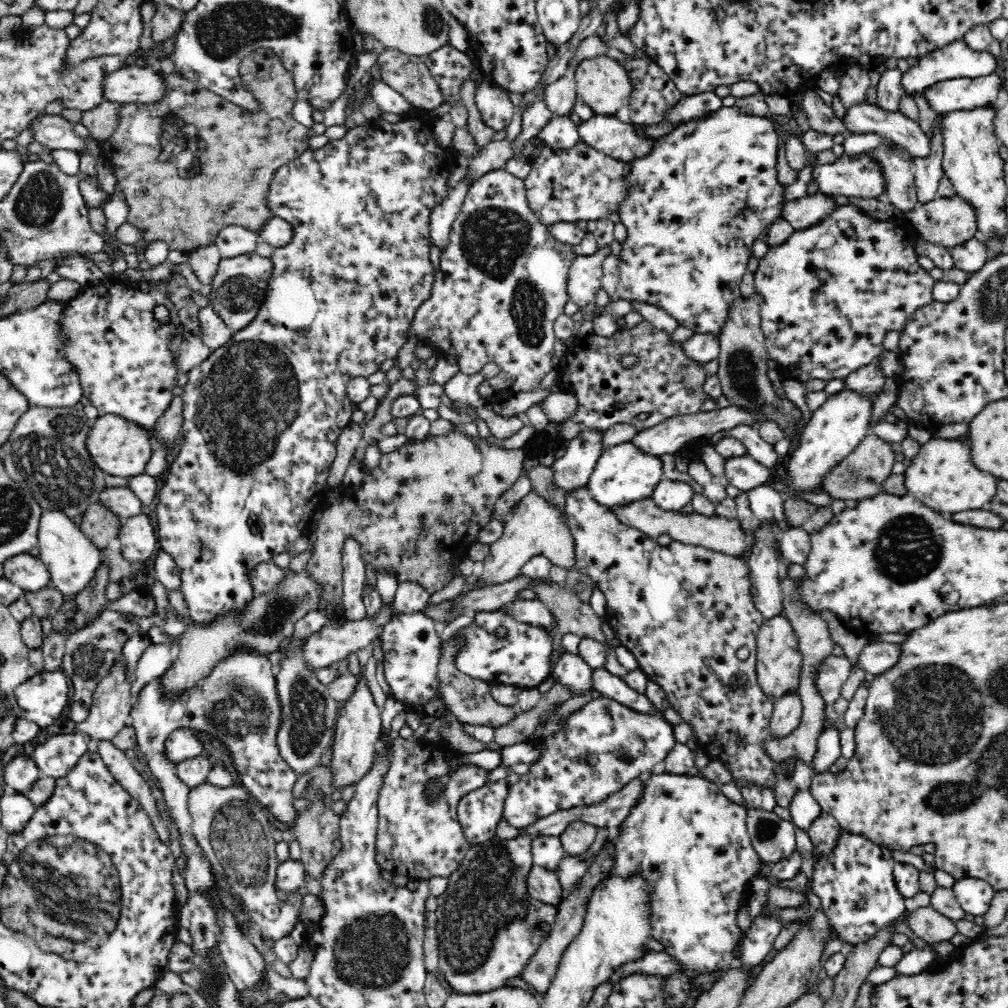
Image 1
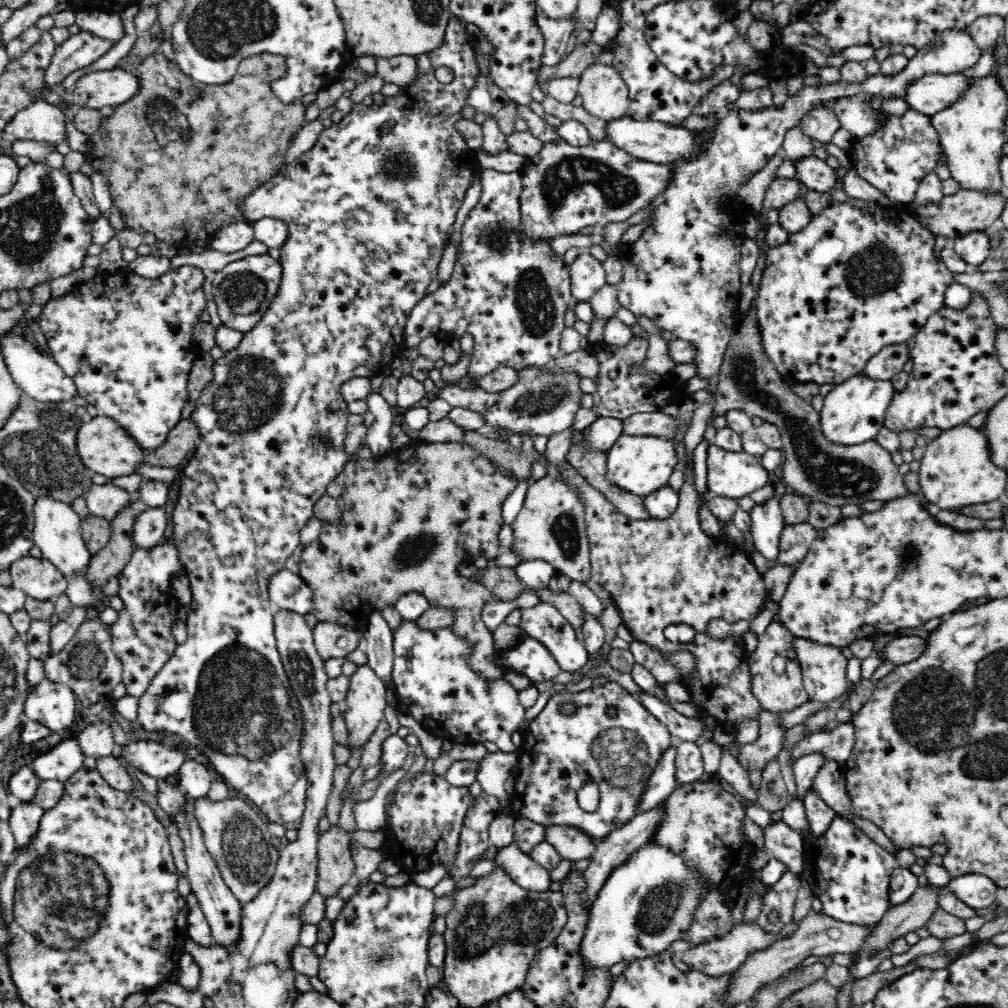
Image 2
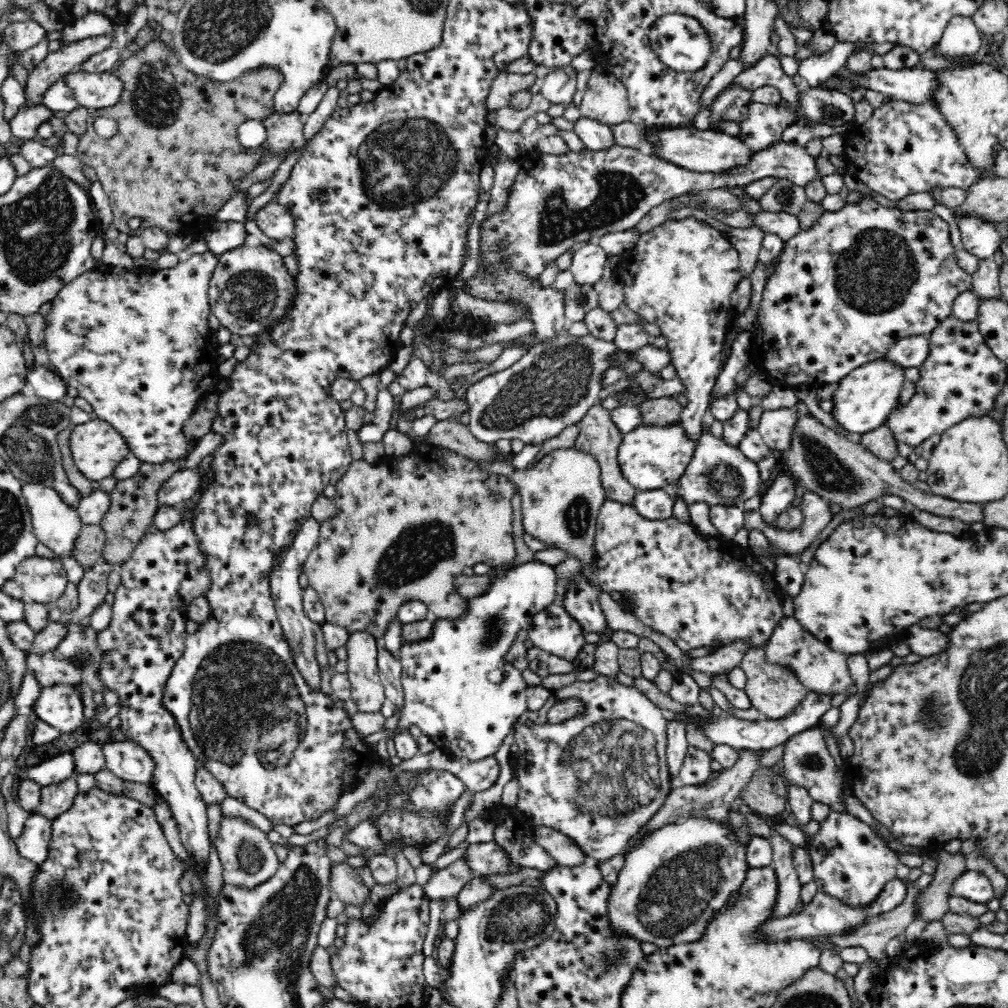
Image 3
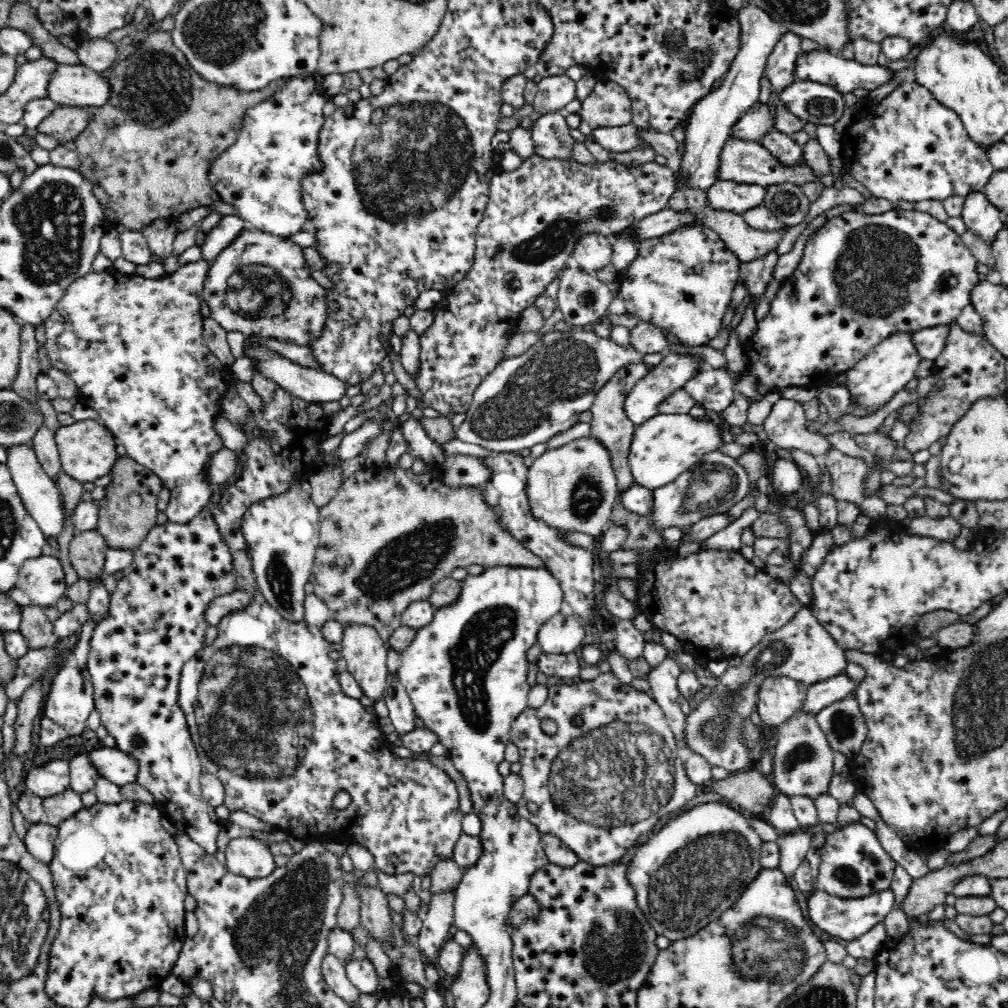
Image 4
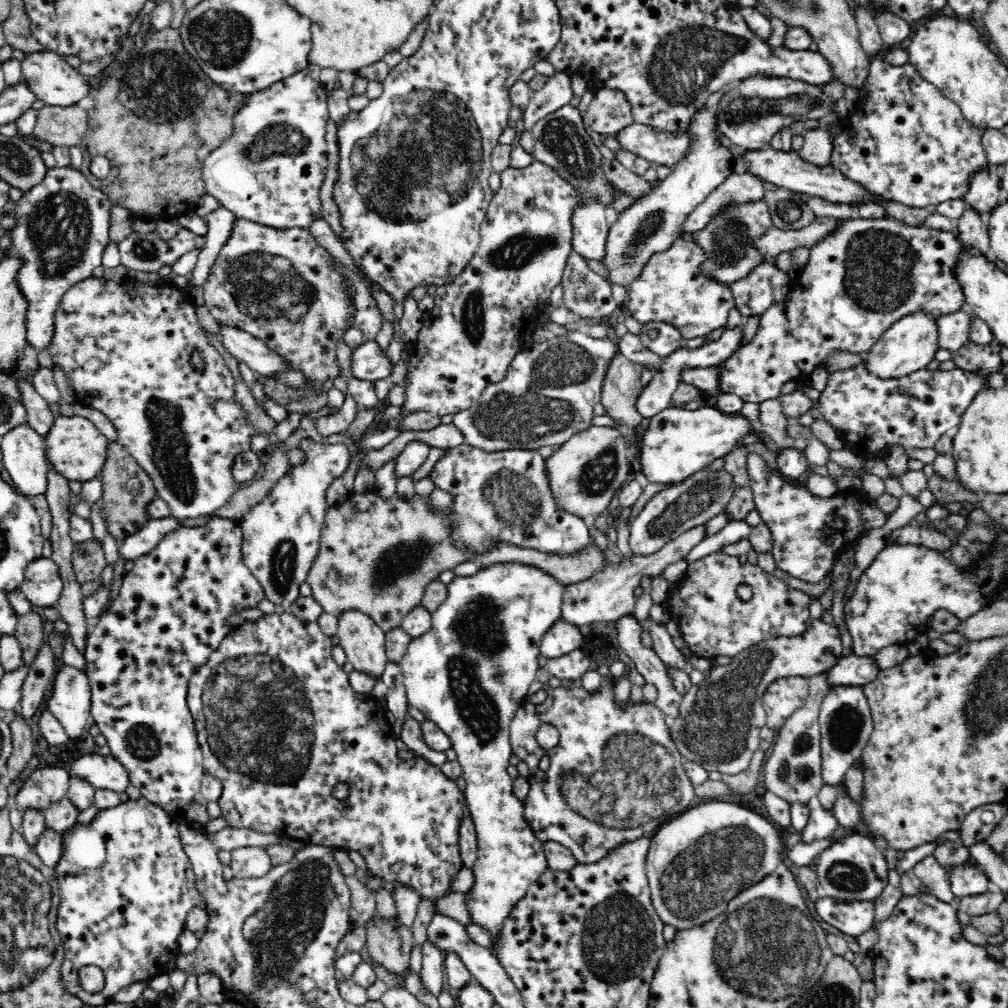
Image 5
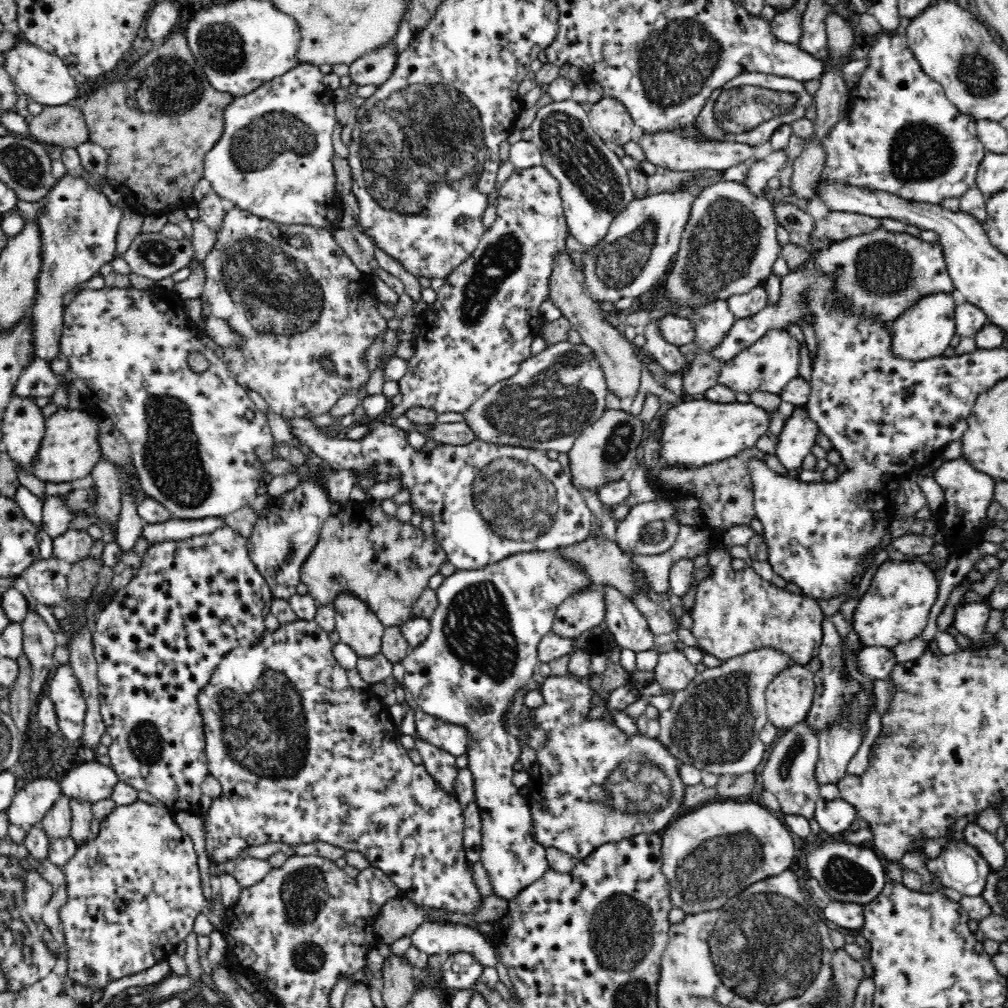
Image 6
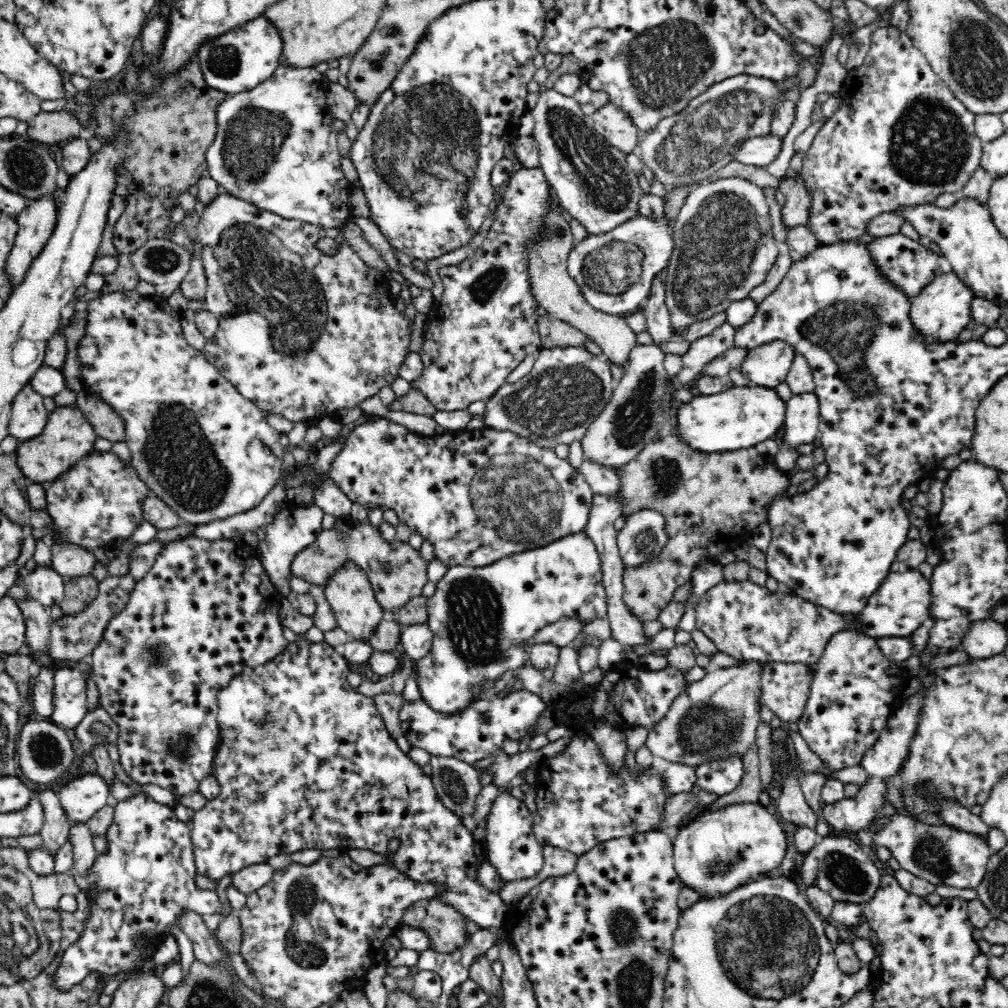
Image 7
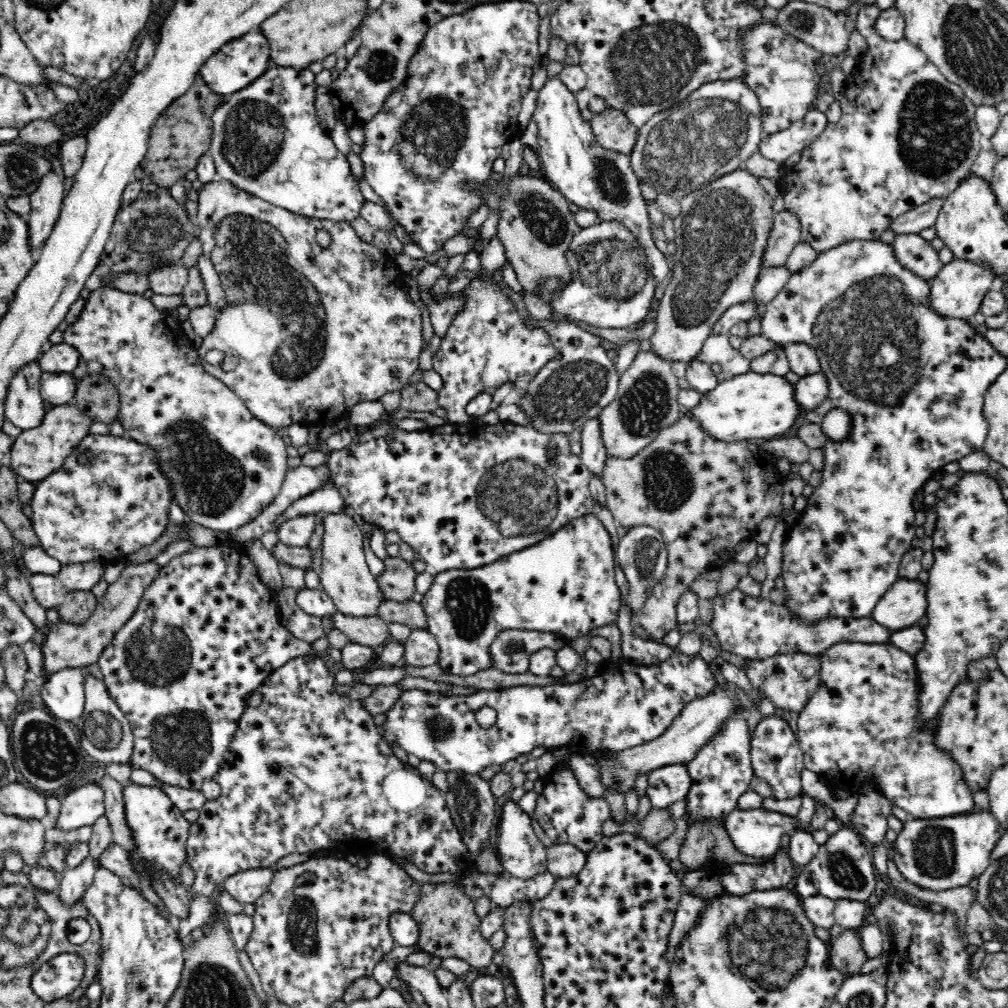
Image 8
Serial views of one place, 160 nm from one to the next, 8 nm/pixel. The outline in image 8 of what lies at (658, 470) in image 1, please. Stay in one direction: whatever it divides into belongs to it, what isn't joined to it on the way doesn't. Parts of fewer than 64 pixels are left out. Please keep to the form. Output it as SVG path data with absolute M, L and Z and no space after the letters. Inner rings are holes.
M749 370L741 375L728 376L716 388L705 392L700 402L688 410L688 416L700 423L704 435L725 443L737 443L752 438L771 440L782 436L796 424L800 407L794 399L794 387L783 376Z

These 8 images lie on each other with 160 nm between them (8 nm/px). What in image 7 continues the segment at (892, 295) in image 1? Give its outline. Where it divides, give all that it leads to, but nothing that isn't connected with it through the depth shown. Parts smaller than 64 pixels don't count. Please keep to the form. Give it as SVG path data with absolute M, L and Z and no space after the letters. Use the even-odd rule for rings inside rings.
M901 233L876 237L874 241L865 246L867 246L868 255L871 256L881 278L885 278L886 283L896 287L898 291L904 291L904 295L909 299L918 296L924 287L932 283L932 280L936 280L938 276L944 274L939 262L941 256L920 242L906 238ZM784 341L770 342L748 350L739 371L751 384L775 390L785 382L796 354Z

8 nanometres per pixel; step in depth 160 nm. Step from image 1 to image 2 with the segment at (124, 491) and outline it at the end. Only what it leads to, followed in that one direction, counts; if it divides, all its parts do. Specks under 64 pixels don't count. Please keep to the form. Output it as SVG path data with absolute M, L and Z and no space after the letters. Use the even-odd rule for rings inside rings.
M112 484L90 487L85 498L89 512L112 520L120 511L130 508L135 495Z

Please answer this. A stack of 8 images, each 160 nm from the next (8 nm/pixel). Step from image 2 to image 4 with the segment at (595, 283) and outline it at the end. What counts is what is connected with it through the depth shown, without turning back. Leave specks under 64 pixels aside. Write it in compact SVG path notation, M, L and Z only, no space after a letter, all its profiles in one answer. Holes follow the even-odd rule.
M588 234L578 240L572 255L580 270L595 276L597 271L611 264L612 253L611 238L602 234Z

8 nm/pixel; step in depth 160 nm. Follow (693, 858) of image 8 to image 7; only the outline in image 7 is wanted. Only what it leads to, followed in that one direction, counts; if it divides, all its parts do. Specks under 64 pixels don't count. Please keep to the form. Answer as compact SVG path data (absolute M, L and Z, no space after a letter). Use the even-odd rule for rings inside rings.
M752 745L749 752L743 759L742 780L738 788L734 788L732 792L723 794L716 801L708 807L703 808L702 812L706 810L717 810L723 806L734 803L757 803L759 794L763 791L763 784L760 777L759 759L757 756L757 746Z

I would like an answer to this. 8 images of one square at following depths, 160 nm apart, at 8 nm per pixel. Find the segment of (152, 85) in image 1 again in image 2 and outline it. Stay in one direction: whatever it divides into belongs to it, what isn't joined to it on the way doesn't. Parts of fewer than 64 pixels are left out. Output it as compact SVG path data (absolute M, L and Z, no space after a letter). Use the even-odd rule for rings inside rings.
M115 66L113 69L88 73L75 82L76 89L69 99L78 107L100 109L118 106L138 94L137 75Z

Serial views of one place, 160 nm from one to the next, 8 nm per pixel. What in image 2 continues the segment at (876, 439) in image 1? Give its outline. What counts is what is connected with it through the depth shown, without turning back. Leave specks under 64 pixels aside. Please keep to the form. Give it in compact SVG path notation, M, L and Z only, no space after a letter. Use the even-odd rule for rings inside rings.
M755 299L746 312L737 317L737 323L731 333L732 337L728 347L722 356L722 364L717 372L718 384L713 396L716 398L716 407L713 414L723 415L727 410L742 410L748 416L758 416L763 422L769 422L780 431L783 445L782 463L779 468L779 484L782 488L789 489L797 494L812 496L815 500L832 504L832 506L844 506L844 504L862 504L868 500L894 500L898 496L906 496L908 489L900 476L898 465L892 461L891 452L882 448L882 445L874 438L859 445L846 446L828 441L824 434L820 433L820 415L810 402L794 394L791 385L786 384L773 362L768 358L764 349L757 319L757 305Z

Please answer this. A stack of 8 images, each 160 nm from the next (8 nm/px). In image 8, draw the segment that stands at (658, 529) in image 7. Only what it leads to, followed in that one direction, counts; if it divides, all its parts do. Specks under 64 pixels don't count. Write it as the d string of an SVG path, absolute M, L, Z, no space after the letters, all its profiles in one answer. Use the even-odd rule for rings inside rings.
M636 524L636 526L628 528L620 538L615 557L618 558L618 562L620 562L630 585L626 606L629 608L629 612L632 613L634 610L642 608L646 588L650 588L654 582L658 582L660 576L666 572L667 553L665 552L663 537L655 528Z

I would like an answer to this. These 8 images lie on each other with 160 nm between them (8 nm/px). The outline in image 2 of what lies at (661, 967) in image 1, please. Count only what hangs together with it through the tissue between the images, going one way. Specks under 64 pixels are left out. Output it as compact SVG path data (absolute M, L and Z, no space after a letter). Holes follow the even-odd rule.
M757 922L752 924L735 923L720 940L696 945L685 950L679 957L675 956L675 963L680 965L686 964L690 969L700 971L708 977L721 977L722 975L732 973L753 952L770 947L770 944L787 934L788 931L780 932L778 935L766 933L766 931L760 929L760 925Z

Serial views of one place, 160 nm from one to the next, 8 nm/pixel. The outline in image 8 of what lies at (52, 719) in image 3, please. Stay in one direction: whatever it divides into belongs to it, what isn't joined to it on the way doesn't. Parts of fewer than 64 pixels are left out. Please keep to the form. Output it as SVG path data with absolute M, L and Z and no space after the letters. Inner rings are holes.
M78 667L63 668L48 677L41 697L53 717L71 723L83 714L84 681L86 678Z

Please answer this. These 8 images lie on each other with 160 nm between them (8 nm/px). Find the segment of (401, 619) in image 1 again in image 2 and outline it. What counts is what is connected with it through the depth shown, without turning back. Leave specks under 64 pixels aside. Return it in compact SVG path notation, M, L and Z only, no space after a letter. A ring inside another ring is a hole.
M403 619L396 630L392 630L392 690L399 700L399 708L414 717L422 726L436 733L437 737L456 743L496 743L500 751L512 753L517 748L512 744L512 734L516 732L525 719L526 708L520 705L519 694L514 692L505 680L486 682L481 680L466 665L466 656L470 647L466 640L452 632L451 627L439 629L420 628L417 620Z

